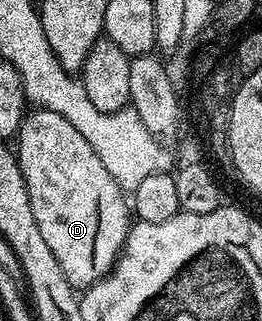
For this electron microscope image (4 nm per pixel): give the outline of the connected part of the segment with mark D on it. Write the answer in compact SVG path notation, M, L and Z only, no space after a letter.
M31 110L18 126L16 142L18 168L26 182L32 217L36 217L36 226L44 236L48 249L52 249L56 261L60 261L64 277L68 277L68 281L76 289L85 289L93 283L99 283L118 262L132 226L132 207L122 186L115 181L112 173L108 173L108 169L104 169L104 161L96 157L96 149L92 149L92 145L84 141L84 136L76 130L76 125L64 121L60 113Z

